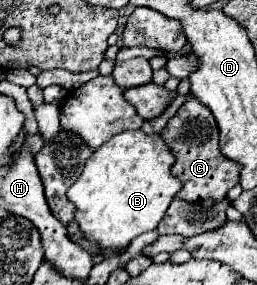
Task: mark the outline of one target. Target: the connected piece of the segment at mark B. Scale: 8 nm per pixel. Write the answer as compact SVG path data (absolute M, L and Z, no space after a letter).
M129 130L129 132L115 134L99 150L95 150L91 154L91 158L87 160L77 182L67 190L69 202L73 202L77 208L75 220L79 224L83 238L97 244L101 250L111 250L111 252L121 250L123 252L123 250L127 250L127 246L131 244L133 238L137 238L149 230L155 230L159 226L159 222L163 220L171 200L181 190L181 182L171 174L173 162L175 162L175 158L173 158L169 146L161 140L161 136L159 134L149 136L141 130Z

